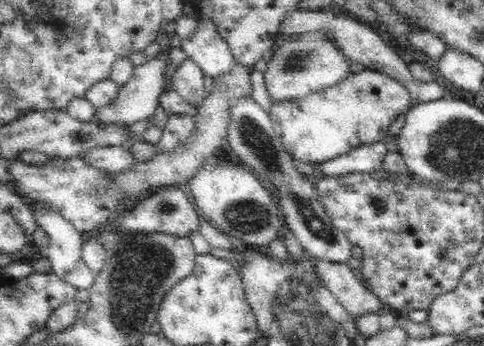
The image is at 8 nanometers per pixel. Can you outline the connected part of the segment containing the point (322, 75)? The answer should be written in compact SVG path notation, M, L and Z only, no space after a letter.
M305 33L286 38L282 46L273 50L267 70L263 72L268 96L273 103L294 101L311 92L331 87L353 73L348 61L342 51L322 33Z

